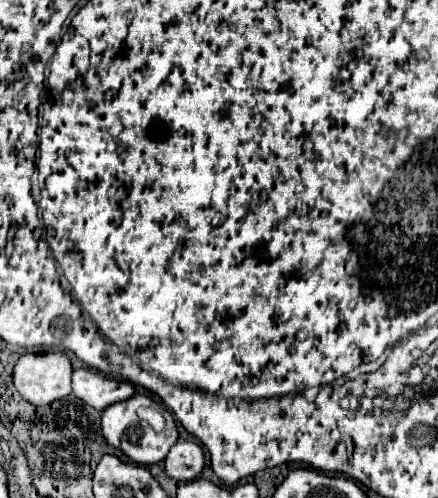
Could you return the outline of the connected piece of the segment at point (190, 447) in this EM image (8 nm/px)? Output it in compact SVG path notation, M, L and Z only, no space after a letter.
M176 442L166 456L166 472L178 482L194 480L204 468L204 452L196 442Z

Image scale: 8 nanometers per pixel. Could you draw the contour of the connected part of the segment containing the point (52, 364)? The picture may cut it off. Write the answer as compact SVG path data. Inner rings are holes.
M64 352L24 354L14 366L14 386L24 400L46 406L72 392L72 364Z

